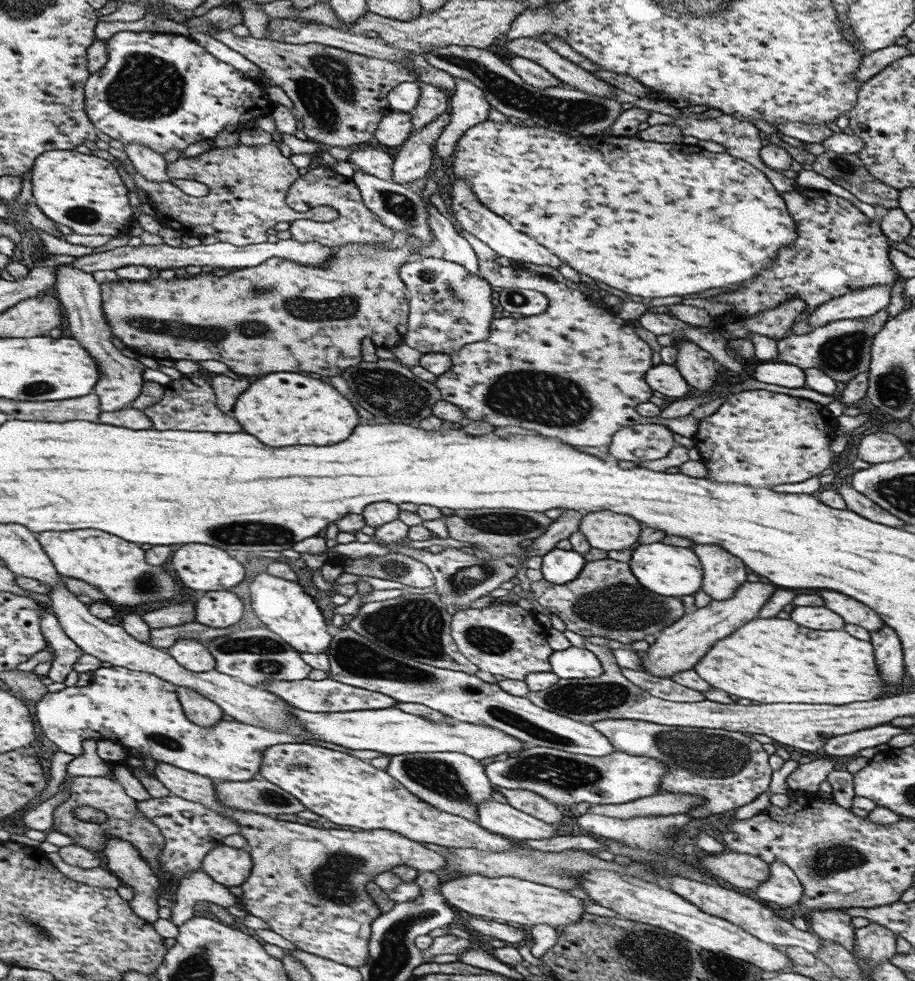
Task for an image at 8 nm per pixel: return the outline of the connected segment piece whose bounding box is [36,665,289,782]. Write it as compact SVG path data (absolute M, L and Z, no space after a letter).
M120 666L100 667L94 671L91 681L86 686L70 686L55 693L46 693L36 703L36 720L40 730L50 742L58 746L60 752L80 756L83 752L82 742L92 740L110 740L134 748L140 753L151 756L159 762L176 765L184 770L200 773L215 782L244 782L258 778L262 770L264 752L272 745L288 742L285 733L263 729L256 725L240 721L222 719L216 726L198 725L188 719L179 700L178 687L170 684L155 673L138 672L135 669Z

